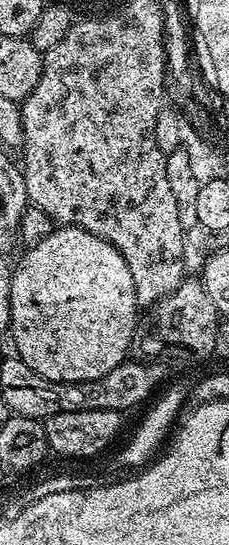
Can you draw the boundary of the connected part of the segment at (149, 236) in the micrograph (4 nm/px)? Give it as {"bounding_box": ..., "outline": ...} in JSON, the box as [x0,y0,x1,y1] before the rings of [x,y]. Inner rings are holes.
{"bounding_box":[19,21,187,305],"outline":[[[163,21],[160,24],[85,24],[84,27],[73,26],[72,30],[67,34],[67,38],[63,38],[63,42],[59,42],[59,46],[55,46],[52,52],[48,53],[47,63],[44,65],[41,74],[41,82],[35,86],[35,90],[31,95],[26,96],[19,104],[21,110],[20,135],[22,137],[25,136],[25,162],[23,160],[23,169],[30,205],[43,210],[58,225],[82,228],[91,234],[102,236],[111,246],[115,246],[115,250],[119,250],[119,254],[123,254],[123,262],[127,262],[127,270],[131,270],[131,282],[135,282],[135,294],[142,305],[149,303],[152,305],[154,302],[163,299],[163,297],[171,295],[187,276],[187,271],[185,271],[185,236],[187,236],[187,230],[179,222],[179,206],[175,206],[175,194],[171,194],[171,182],[167,178],[167,166],[165,165],[166,157],[159,150],[159,146],[155,146],[155,118],[159,118],[159,110],[166,107],[167,104],[167,100],[165,100],[165,76],[167,77],[167,63]]]}

